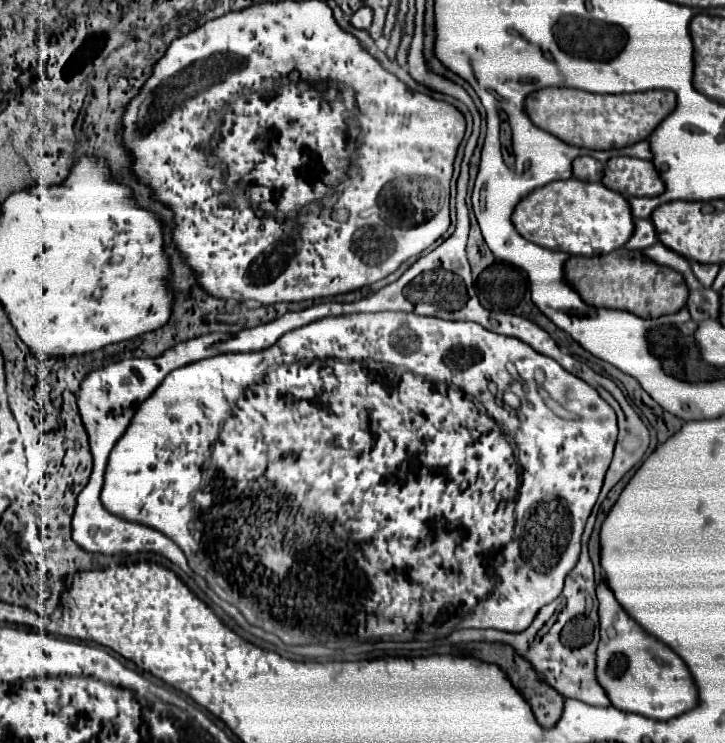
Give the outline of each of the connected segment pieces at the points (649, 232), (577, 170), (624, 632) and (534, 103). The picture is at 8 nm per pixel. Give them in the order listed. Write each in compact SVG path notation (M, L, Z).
M634 221L634 233L630 237L630 241L626 243L626 249L646 249L650 245L654 245L656 239L656 231L654 225L650 221Z
M576 157L572 161L572 177L580 181L600 181L604 165L594 157Z
M606 583L598 589L598 615L600 615L600 645L596 651L596 677L610 703L628 713L650 717L656 721L674 719L698 703L698 689L686 663L656 637L650 637L614 599Z
M546 87L530 93L524 101L524 111L536 127L574 147L590 145L586 149L620 149L648 139L658 123L674 111L674 107L676 95L672 91L594 95L580 89Z

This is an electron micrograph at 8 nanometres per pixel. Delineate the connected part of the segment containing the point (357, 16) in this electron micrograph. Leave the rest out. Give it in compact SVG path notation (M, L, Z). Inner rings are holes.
M368 7L358 9L358 11L350 17L350 23L352 23L352 27L356 27L356 29L368 29L370 23L372 23L372 9L368 9Z

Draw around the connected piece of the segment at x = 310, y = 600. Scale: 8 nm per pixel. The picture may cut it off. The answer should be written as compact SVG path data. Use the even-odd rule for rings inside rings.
M398 311L352 313L352 315L342 315L342 317L322 317L306 327L300 327L280 337L278 339L278 365L270 361L270 353L266 351L222 353L216 357L208 357L208 359L184 365L176 369L174 373L170 373L162 381L162 385L138 407L130 427L120 437L120 441L114 445L110 459L108 459L106 475L104 475L104 487L100 493L100 501L116 517L152 527L164 533L166 537L170 537L184 551L190 569L196 575L204 577L208 587L220 599L234 605L246 617L250 625L256 625L268 633L278 635L286 645L308 645L316 641L322 645L338 645L330 649L346 649L358 643L378 641L384 637L400 637L404 641L412 641L412 639L434 641L440 637L448 637L458 627L460 621L462 621L462 629L500 629L508 633L520 633L522 629L530 627L530 621L534 621L542 605L548 605L562 593L564 579L578 561L580 535L584 531L586 519L602 489L604 475L612 461L616 437L618 437L616 413L598 395L598 391L590 387L586 381L578 379L576 375L564 371L554 359L536 353L530 345L522 343L520 339L492 333L478 323L462 323L462 321L456 323L456 321L436 319L436 317L422 317L414 313L398 313ZM464 381L480 381L476 382L478 391L475 395L473 394L473 397L470 397L472 394L466 393L464 389L458 389L458 383L464 383ZM490 382L497 387L495 397L499 405L504 405L503 392L512 391L512 383L513 392L521 401L517 412L518 429L514 431L516 445L520 449L518 459L514 457L514 449L506 433L502 431L502 427L488 415L484 405L476 405L476 399L480 395L487 397L484 394L489 393ZM539 388L548 388L551 398L549 401L543 401ZM510 501L518 501L516 509L510 509ZM270 529L278 533L276 599L274 599L274 575L270 573L270 569L266 569L266 565L262 565L262 557L266 557L266 553L258 553L258 541L266 545L266 541L270 541ZM502 545L506 545L504 559L502 559ZM484 597L486 601L478 605L478 601Z

